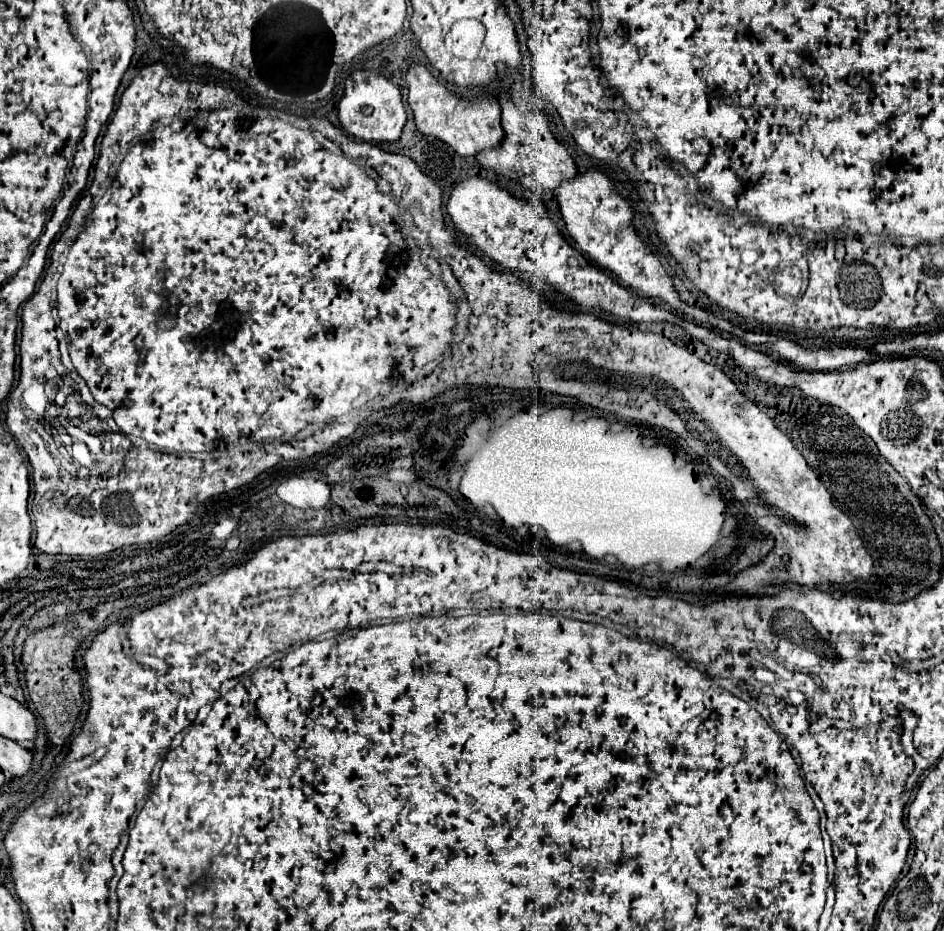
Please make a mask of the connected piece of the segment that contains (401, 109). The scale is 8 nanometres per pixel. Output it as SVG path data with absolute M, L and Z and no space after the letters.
M355 71L345 79L345 91L339 101L339 121L343 129L361 141L397 141L405 125L405 105L401 101L401 91L395 83L385 79L377 71Z

